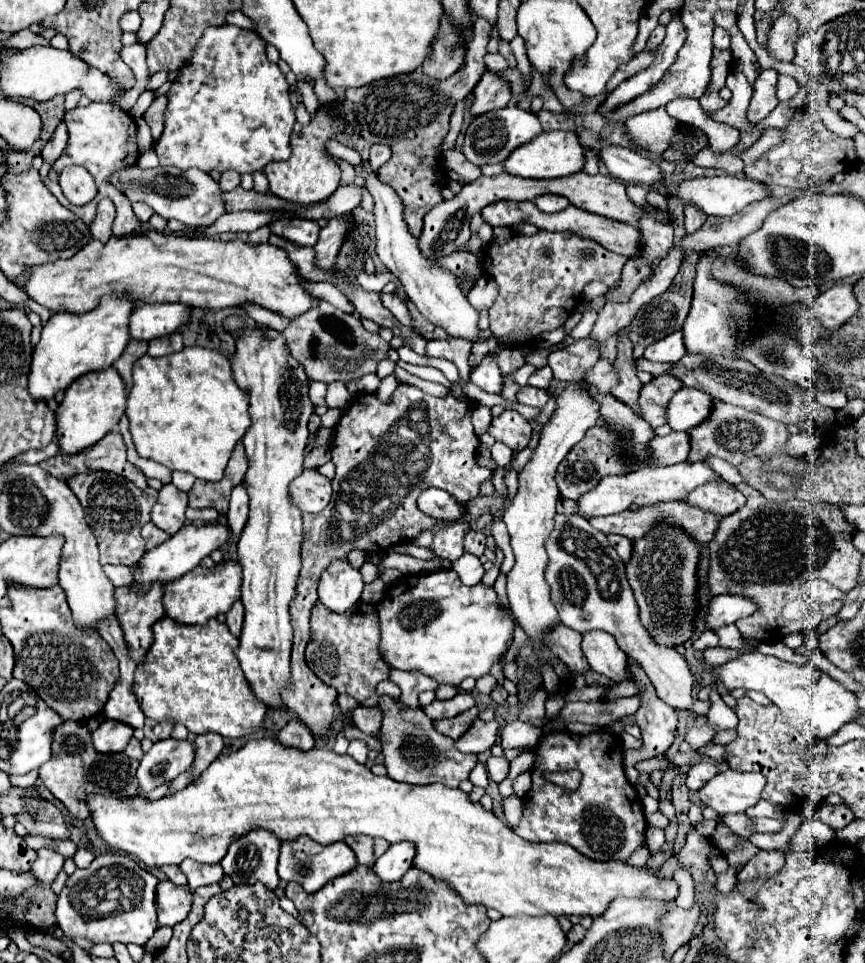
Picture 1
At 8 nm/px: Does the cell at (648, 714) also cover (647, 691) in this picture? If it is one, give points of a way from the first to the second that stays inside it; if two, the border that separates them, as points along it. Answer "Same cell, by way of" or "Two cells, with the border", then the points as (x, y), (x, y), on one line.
Same cell, by way of (646, 703)

